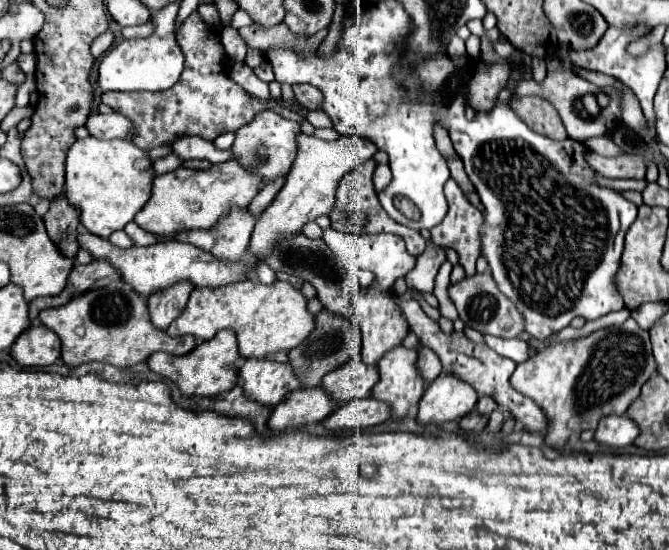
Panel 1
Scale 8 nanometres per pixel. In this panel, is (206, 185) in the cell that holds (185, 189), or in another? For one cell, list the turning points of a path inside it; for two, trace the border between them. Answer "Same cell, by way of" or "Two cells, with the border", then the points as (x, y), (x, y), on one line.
Same cell, by way of (194, 178)

